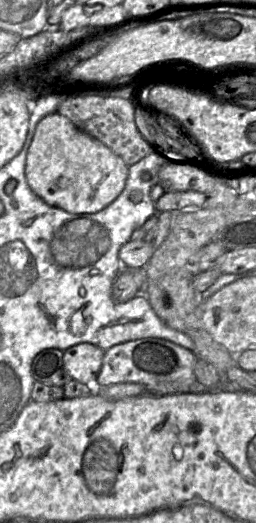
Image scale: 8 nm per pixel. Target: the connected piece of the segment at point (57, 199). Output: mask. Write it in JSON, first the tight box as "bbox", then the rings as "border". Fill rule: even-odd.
{"bbox":[25,112,128,214],"border":[[[55,112],[37,124],[27,152],[25,177],[30,189],[48,205],[71,214],[92,214],[118,198],[126,185],[128,169],[102,142]]]}

